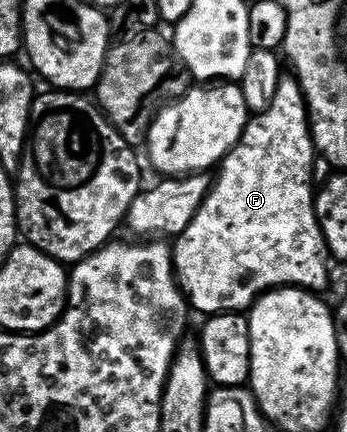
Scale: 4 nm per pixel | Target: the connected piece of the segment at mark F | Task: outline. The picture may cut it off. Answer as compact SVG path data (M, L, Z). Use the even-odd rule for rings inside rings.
M282 76L278 79L278 87L272 96L270 105L264 110L259 110L247 121L242 129L242 135L238 137L238 143L227 152L220 163L218 178L213 179L206 199L200 204L200 208L192 216L192 220L182 229L172 242L172 265L177 281L184 291L185 297L198 310L203 310L203 315L209 316L219 312L242 312L253 306L258 295L279 286L296 286L311 292L321 291L321 286L326 282L326 262L328 263L328 251L326 242L322 239L322 233L318 227L318 218L314 214L315 191L310 190L310 165L316 159L316 151L313 142L310 141L310 123L306 116L306 102L302 98L302 90L298 86L298 79L293 76Z

